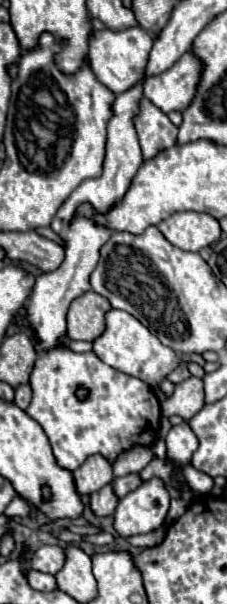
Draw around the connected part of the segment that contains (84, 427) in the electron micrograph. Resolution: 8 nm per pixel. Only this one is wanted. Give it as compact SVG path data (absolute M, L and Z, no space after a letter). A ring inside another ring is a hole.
M54 349L48 353L42 353L34 365L34 371L30 375L30 385L34 391L32 403L26 409L26 413L44 429L44 433L50 439L54 457L60 467L66 467L70 471L76 471L86 457L90 455L104 455L110 463L116 459L118 453L134 447L134 445L152 445L158 437L160 429L160 401L154 393L154 389L140 379L126 375L118 369L112 369L110 365L102 363L96 353L74 353L70 349ZM78 387L88 387L90 395L88 399L80 401L74 391Z

